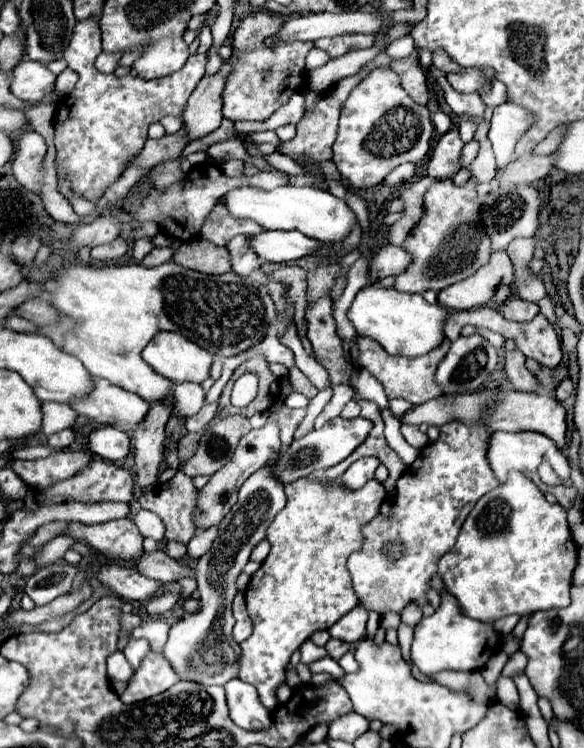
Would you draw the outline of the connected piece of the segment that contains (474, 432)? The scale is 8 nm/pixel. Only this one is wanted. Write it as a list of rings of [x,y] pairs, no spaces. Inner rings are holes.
[[[450,420],[440,428],[440,438],[426,448],[420,450],[420,456],[414,460],[414,464],[402,474],[402,478],[396,484],[396,498],[394,498],[394,514],[390,518],[384,518],[382,514],[376,516],[366,528],[364,528],[364,546],[362,550],[354,552],[348,558],[348,570],[354,580],[354,592],[360,600],[360,604],[366,610],[374,610],[378,614],[384,614],[388,610],[402,612],[408,602],[418,602],[420,606],[428,602],[426,590],[430,588],[430,578],[438,570],[438,560],[442,554],[446,554],[454,542],[456,536],[474,508],[474,504],[490,490],[494,490],[500,482],[496,480],[488,460],[486,460],[486,448],[488,440],[492,436],[492,428],[484,424],[466,424],[462,420]],[[390,540],[398,540],[404,546],[404,558],[390,560],[384,554],[384,544]]]

